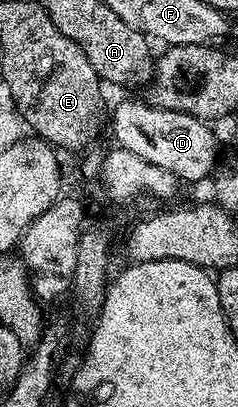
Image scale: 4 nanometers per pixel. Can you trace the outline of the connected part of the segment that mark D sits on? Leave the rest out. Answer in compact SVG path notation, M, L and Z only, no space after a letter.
M121 101L113 113L114 142L120 148L171 171L181 183L200 183L218 168L217 137L206 122L183 111L167 111L141 101Z

